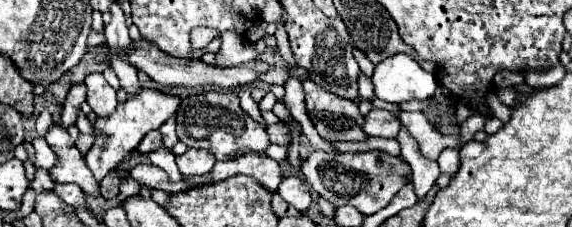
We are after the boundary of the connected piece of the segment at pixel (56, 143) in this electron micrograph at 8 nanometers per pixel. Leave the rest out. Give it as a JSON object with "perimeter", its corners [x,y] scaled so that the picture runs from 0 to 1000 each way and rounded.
{"perimeter":[[[93,551],[79,604],[100,687],[96,736],[86,744],[86,780],[93,806],[135,806],[145,815],[145,841],[156,859],[173,859],[173,815],[166,806],[159,753],[149,727],[149,700],[135,665],[121,586]]]}

